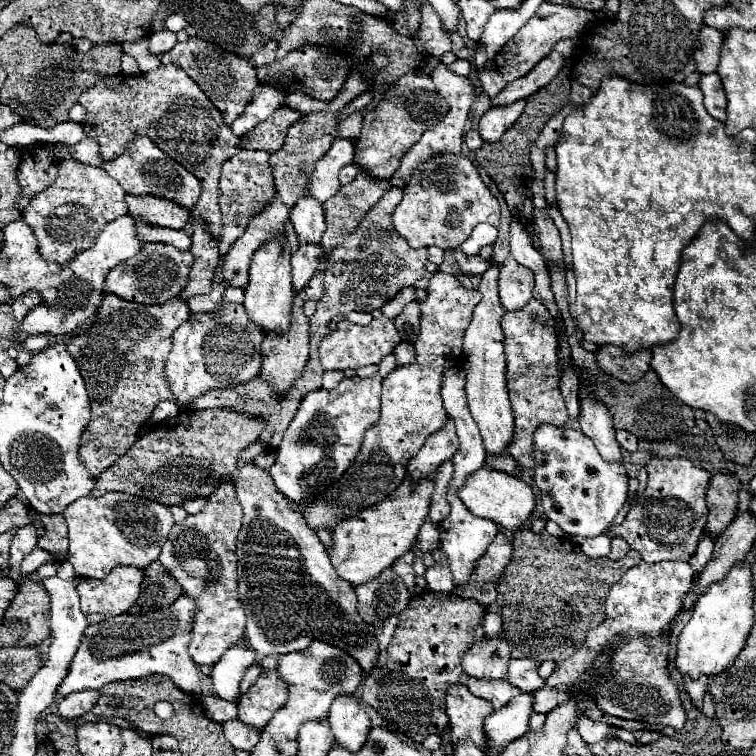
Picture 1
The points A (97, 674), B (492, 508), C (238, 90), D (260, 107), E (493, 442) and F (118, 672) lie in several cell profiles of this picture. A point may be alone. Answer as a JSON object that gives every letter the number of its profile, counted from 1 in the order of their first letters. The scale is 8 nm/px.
{"A":1,"B":2,"C":3,"D":4,"E":5,"F":1}

